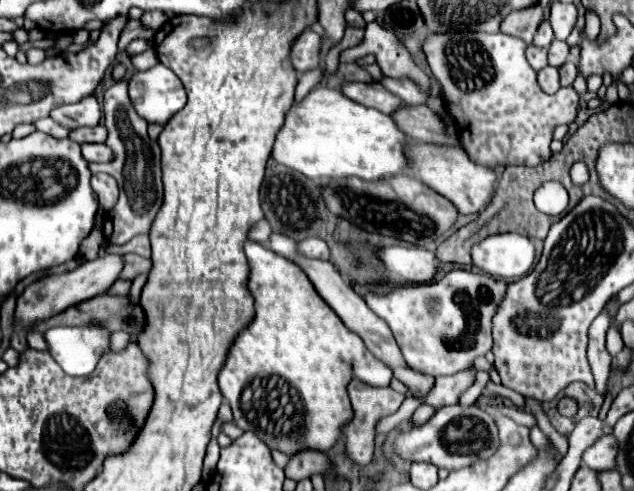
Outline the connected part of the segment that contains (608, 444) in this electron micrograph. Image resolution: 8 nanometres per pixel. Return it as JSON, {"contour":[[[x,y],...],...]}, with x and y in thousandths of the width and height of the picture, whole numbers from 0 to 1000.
{"contour":[[[950,886],[931,906],[918,927],[918,947],[934,959],[959,959],[968,951],[972,931],[972,894],[965,886]]]}

